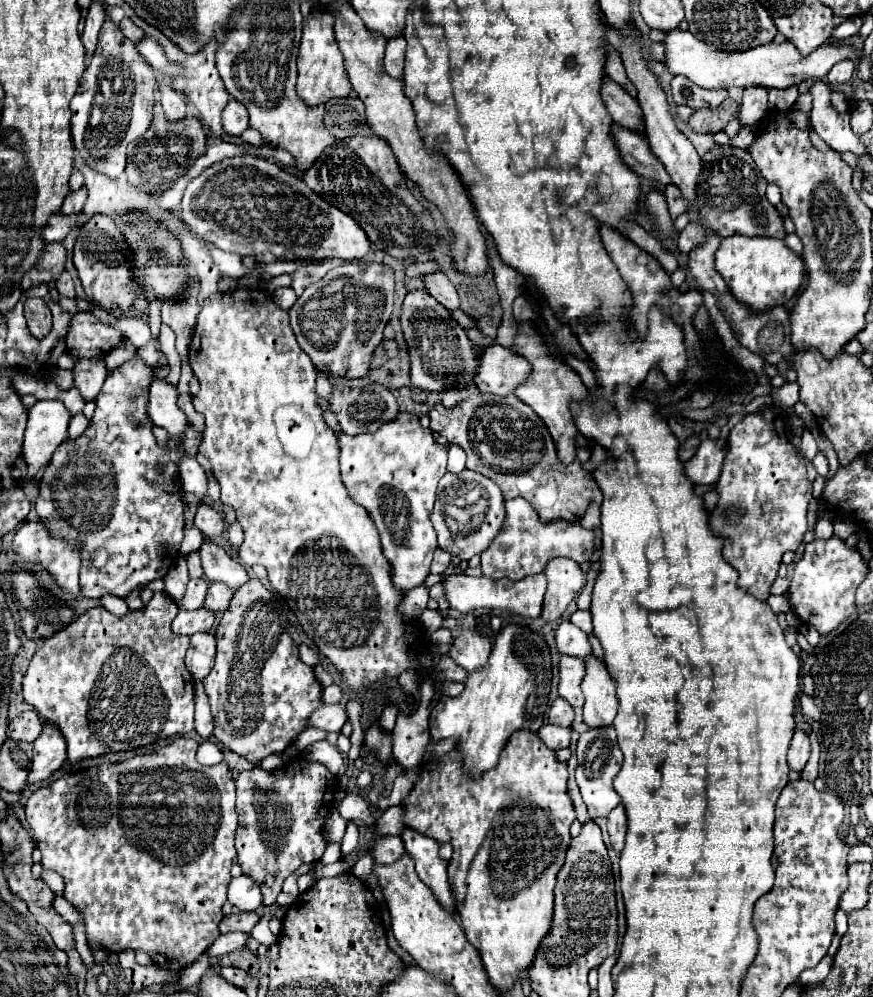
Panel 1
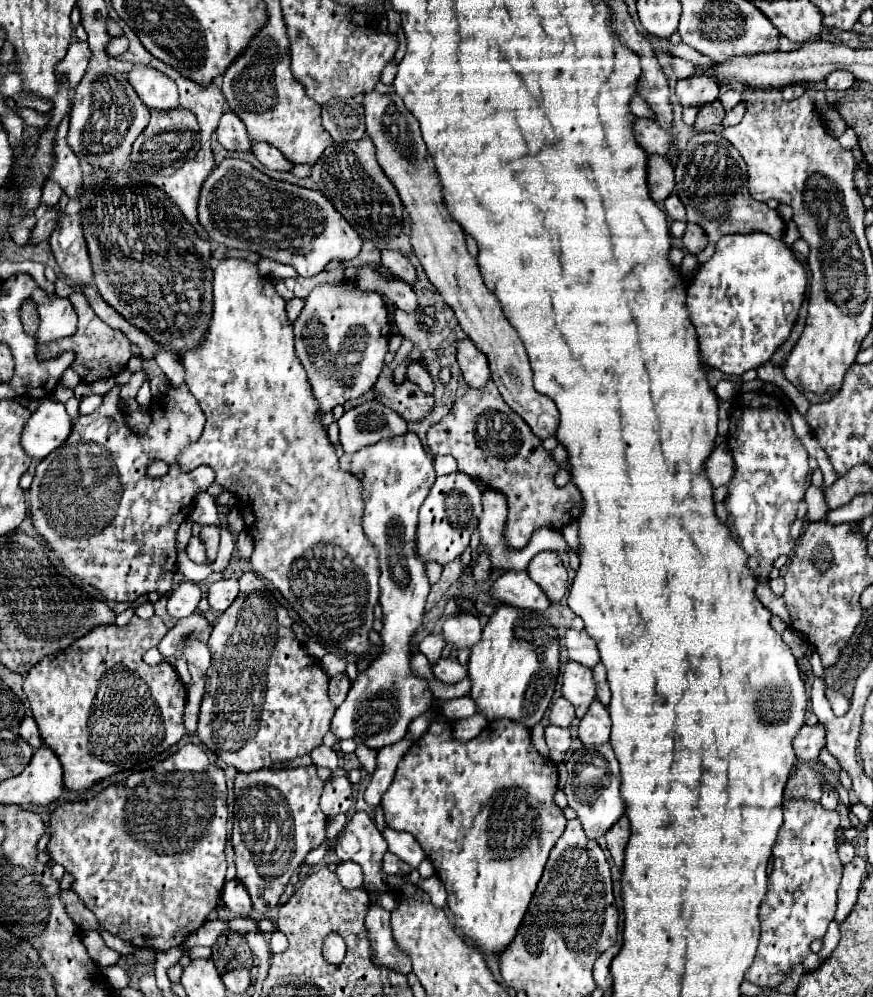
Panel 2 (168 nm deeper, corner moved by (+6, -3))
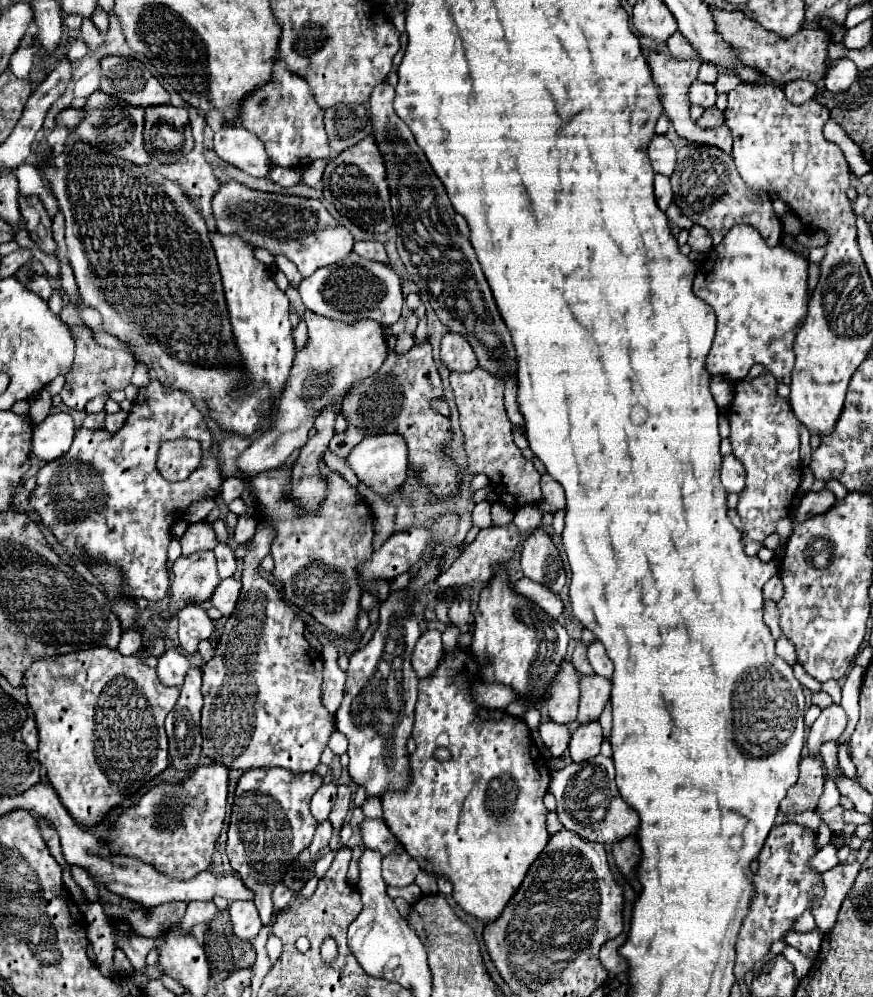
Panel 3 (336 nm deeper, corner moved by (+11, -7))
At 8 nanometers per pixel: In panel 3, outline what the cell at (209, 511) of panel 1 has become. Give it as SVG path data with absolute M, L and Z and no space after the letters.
M200 551L190 557L180 557L172 565L172 601L170 607L160 613L162 619L170 619L180 607L188 603L202 603L210 599L212 591L220 583L216 573L216 557L214 551Z

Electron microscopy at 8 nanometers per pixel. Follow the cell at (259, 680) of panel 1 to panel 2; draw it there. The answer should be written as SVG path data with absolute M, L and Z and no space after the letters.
M243 573L239 585L241 591L237 599L215 623L207 643L211 651L211 667L207 671L207 691L201 703L199 739L225 765L251 773L287 759L303 757L319 747L337 707L327 697L329 677L321 669L319 659L311 657L293 633L289 611L273 597L255 573Z

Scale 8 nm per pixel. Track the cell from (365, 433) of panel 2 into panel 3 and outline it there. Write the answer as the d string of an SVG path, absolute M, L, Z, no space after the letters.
M370 435L364 437L346 457L352 471L358 475L360 481L364 481L368 487L372 487L378 495L390 495L394 489L402 487L406 481L406 465L408 465L408 451L406 441L402 435Z

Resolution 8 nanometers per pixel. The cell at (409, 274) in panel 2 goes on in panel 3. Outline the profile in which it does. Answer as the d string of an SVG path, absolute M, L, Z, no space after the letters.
M356 241L354 253L358 253L360 257L366 257L366 259L372 259L372 261L388 263L386 249L384 249L384 245L378 243L378 241Z

